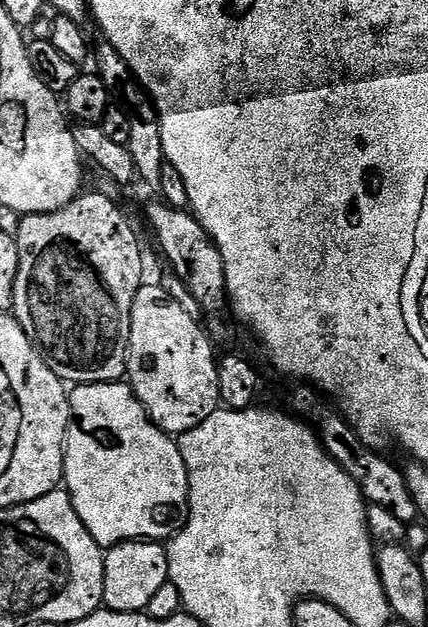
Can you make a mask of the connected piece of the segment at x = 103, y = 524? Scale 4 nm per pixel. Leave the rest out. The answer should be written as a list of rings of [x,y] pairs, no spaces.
[[[126,382],[112,384],[80,384],[69,393],[70,421],[66,431],[66,467],[64,469],[64,488],[70,493],[72,506],[76,506],[76,514],[80,514],[80,522],[96,538],[96,542],[104,550],[115,548],[118,544],[125,544],[128,540],[152,540],[155,542],[169,541],[176,536],[182,525],[186,522],[188,511],[187,501],[190,499],[190,487],[188,486],[188,470],[184,466],[184,458],[178,449],[178,441],[169,432],[162,431],[152,421],[150,415],[144,410],[144,406],[136,398],[134,389]]]

